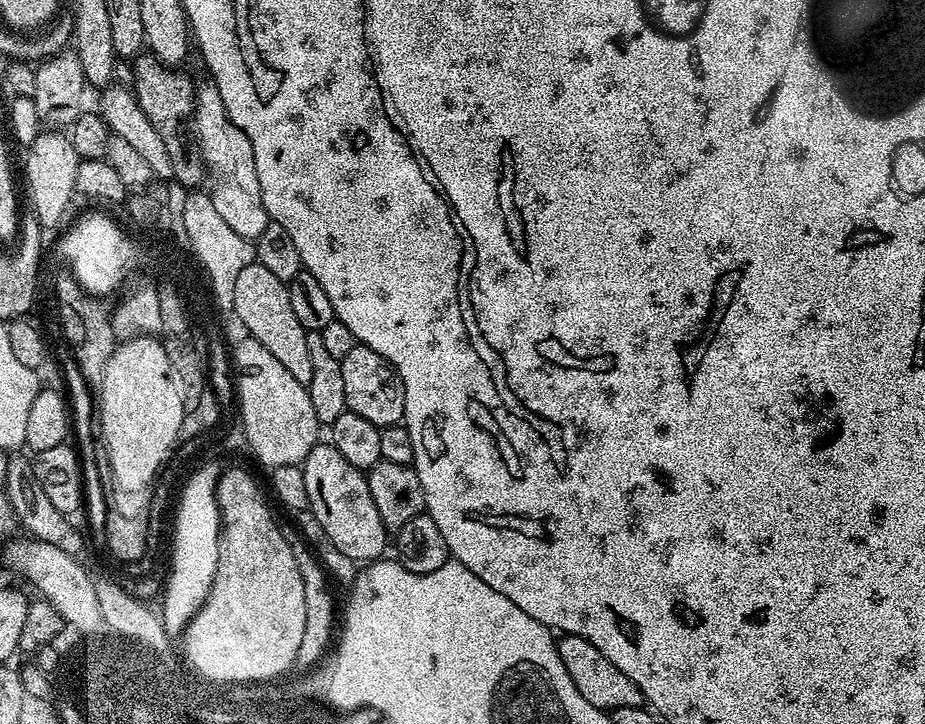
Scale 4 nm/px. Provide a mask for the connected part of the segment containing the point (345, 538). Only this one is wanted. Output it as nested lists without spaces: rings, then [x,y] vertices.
[[[317,442],[310,450],[308,457],[304,459],[302,465],[304,477],[306,478],[306,494],[308,495],[308,508],[318,518],[318,526],[326,530],[330,537],[330,542],[346,554],[346,558],[357,562],[371,562],[379,560],[385,555],[384,547],[389,547],[390,532],[385,528],[382,518],[378,518],[378,510],[374,506],[374,498],[370,498],[370,486],[368,477],[361,469],[350,466],[342,454],[330,442]]]

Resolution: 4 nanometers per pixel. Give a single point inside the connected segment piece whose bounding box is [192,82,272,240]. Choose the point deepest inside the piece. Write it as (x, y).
(231, 178)

